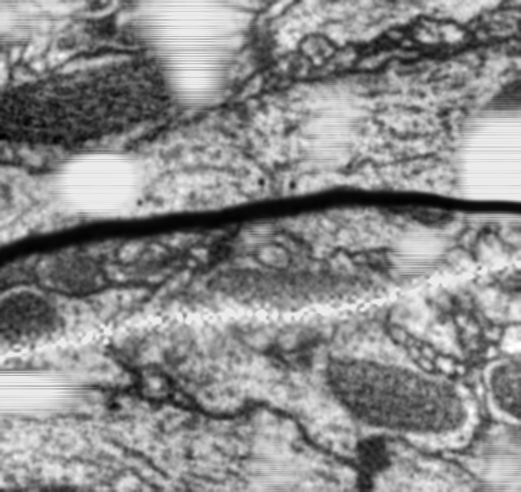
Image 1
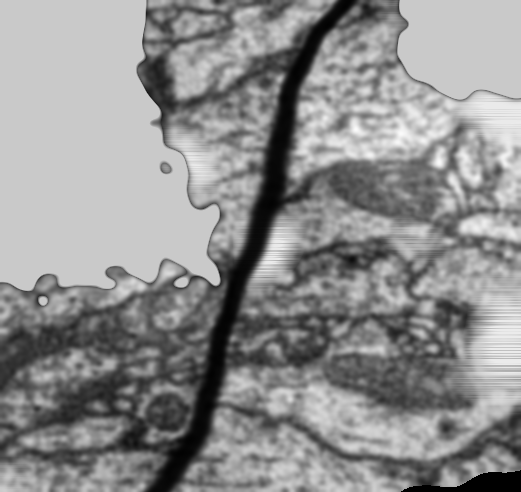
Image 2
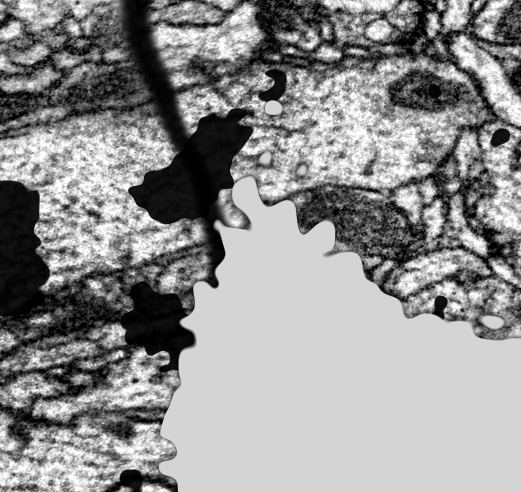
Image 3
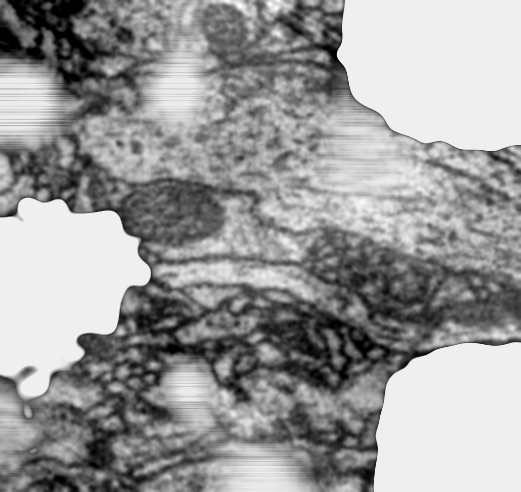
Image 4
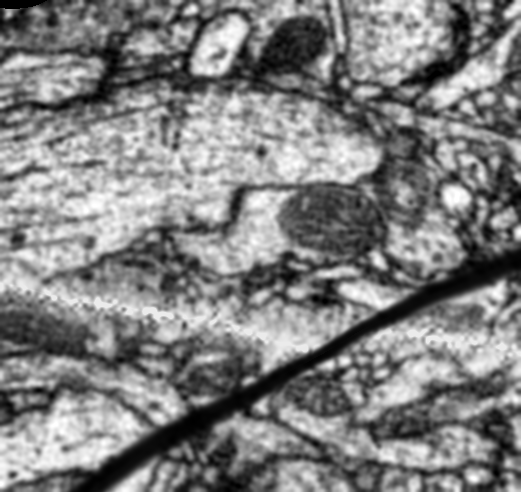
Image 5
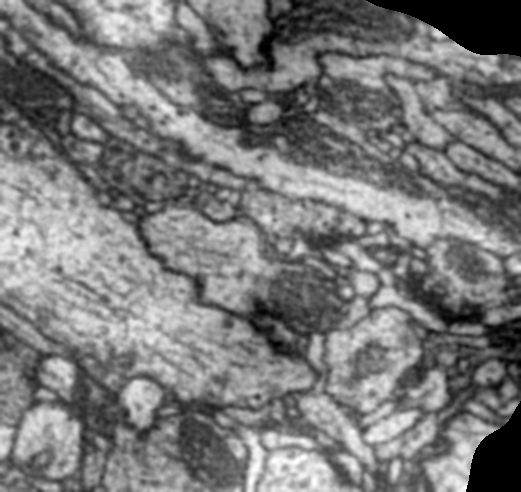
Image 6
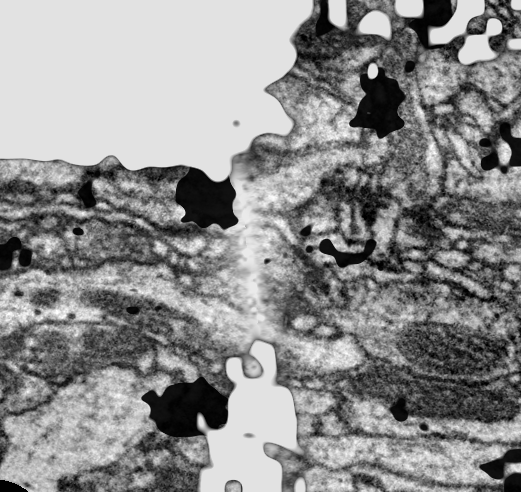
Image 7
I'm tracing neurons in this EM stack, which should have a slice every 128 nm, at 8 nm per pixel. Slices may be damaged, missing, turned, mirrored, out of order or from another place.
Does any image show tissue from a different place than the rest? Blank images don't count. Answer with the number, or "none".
none

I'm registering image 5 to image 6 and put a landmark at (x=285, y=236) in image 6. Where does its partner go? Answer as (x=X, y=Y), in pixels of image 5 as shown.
(x=277, y=270)

